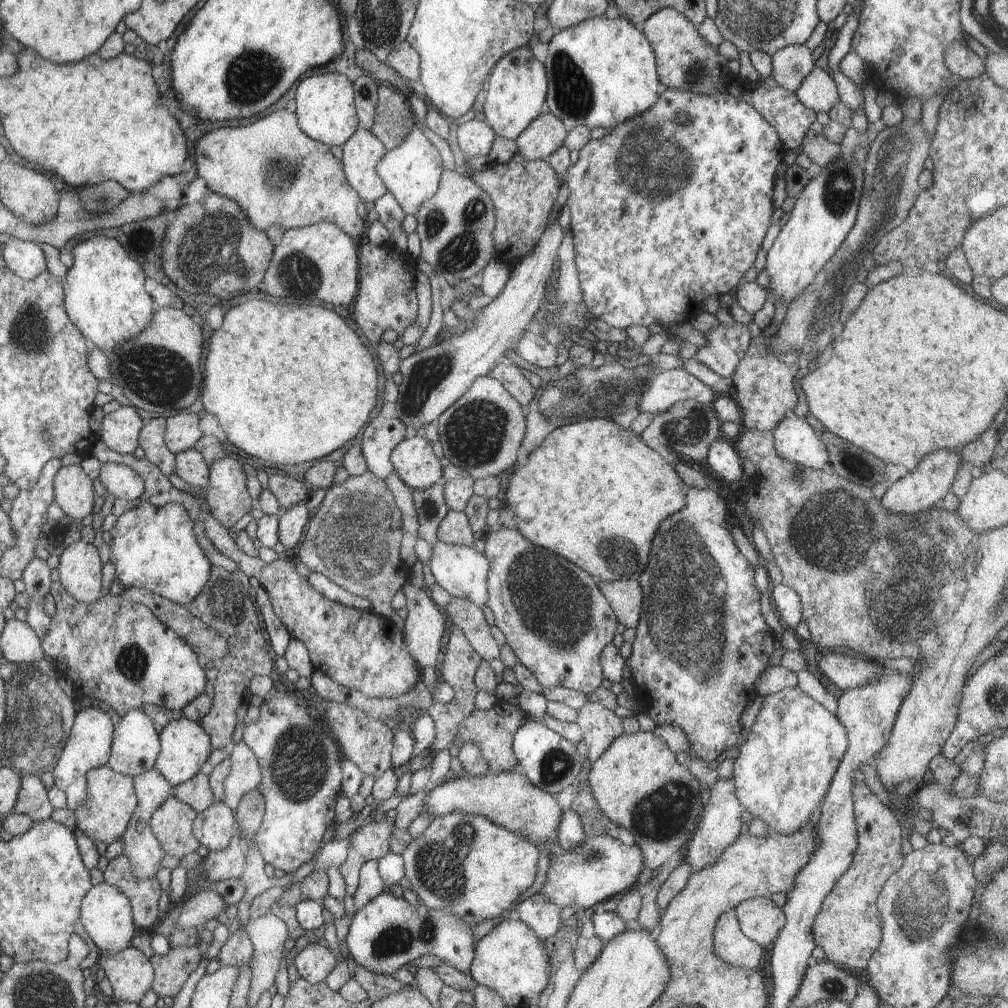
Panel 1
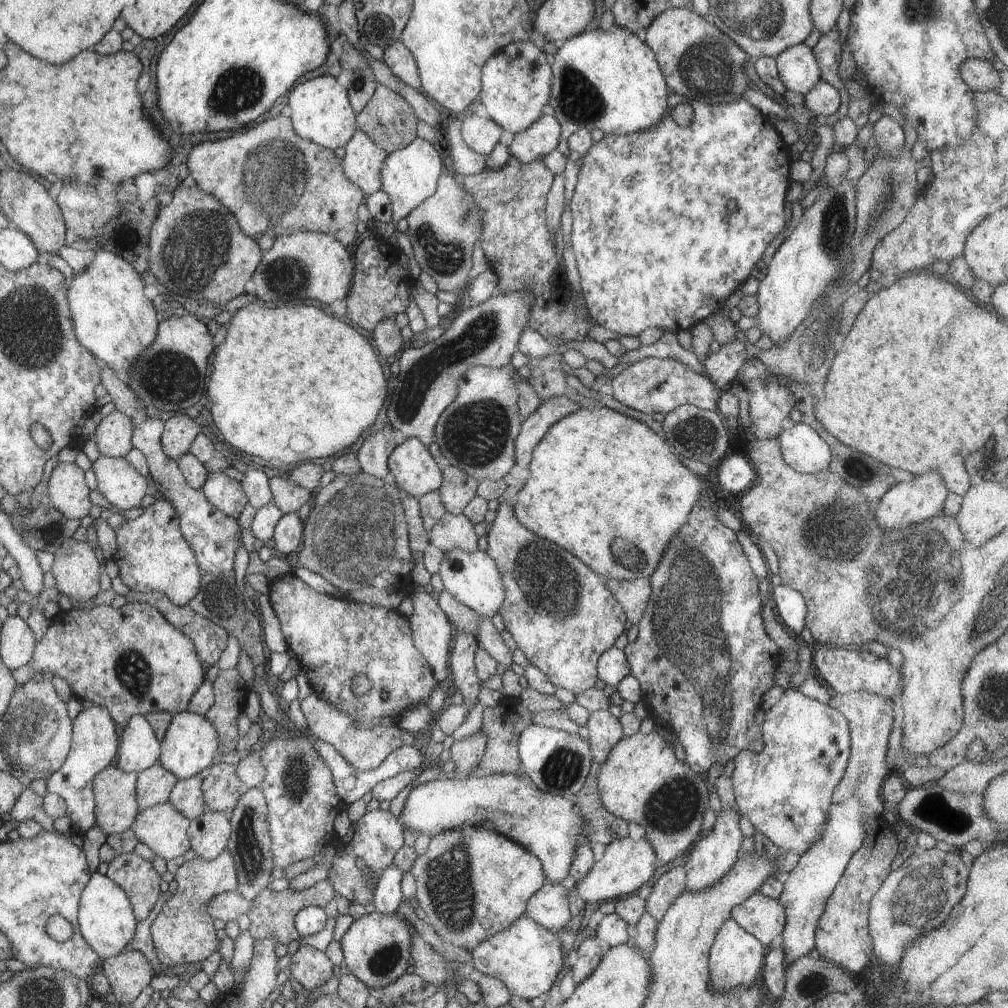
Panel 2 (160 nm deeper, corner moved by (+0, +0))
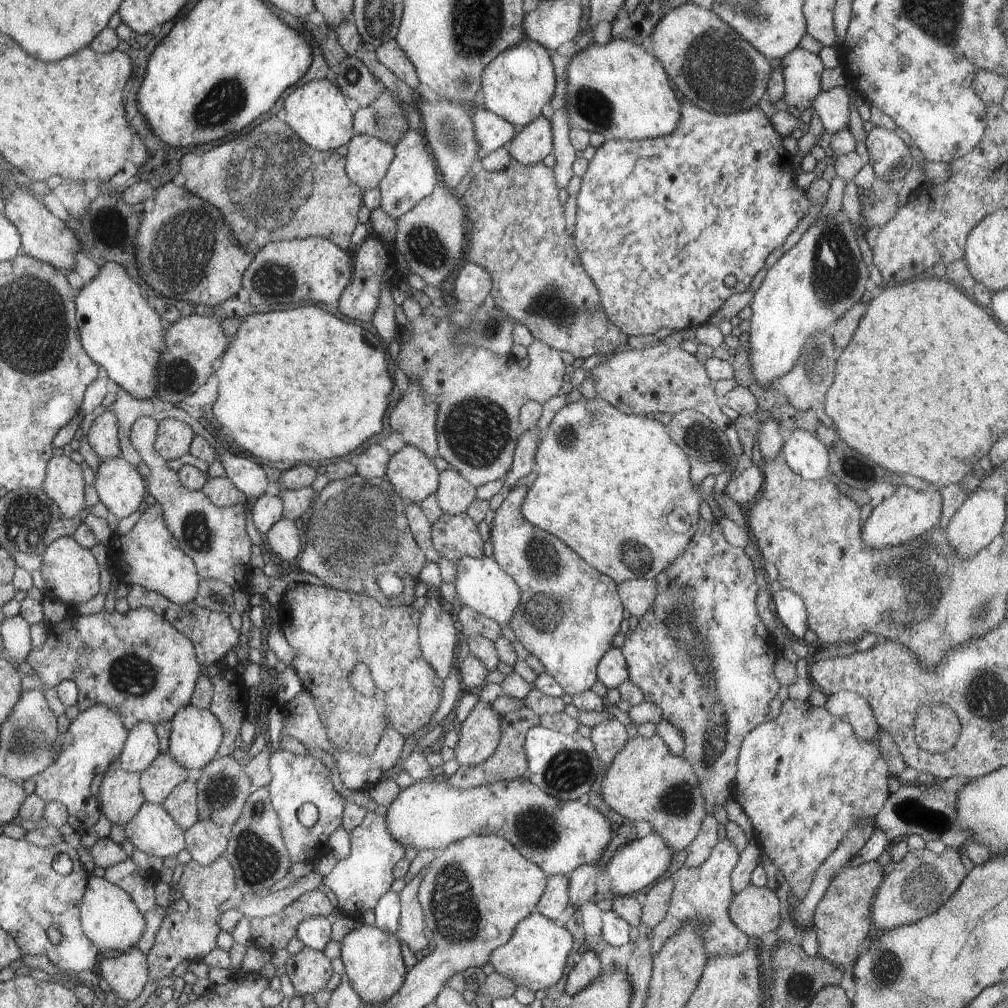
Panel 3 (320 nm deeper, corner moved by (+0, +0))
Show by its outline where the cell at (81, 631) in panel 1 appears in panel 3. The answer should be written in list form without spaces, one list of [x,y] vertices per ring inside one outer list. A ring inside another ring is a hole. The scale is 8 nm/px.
[[[142,607],[125,613],[102,610],[93,615],[72,614],[61,623],[47,627],[47,631],[44,646],[32,649],[25,661],[35,670],[44,687],[54,687],[63,680],[75,682],[79,690],[77,706],[80,711],[94,705],[107,705],[119,713],[130,731],[142,721],[153,725],[170,721],[176,712],[191,704],[192,690],[195,690],[196,680],[202,672],[195,645],[154,609]]]

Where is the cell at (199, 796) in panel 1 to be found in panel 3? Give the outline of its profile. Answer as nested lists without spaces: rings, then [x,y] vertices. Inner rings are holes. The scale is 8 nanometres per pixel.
[[[192,778],[184,781],[184,784],[179,784],[160,805],[166,809],[174,822],[186,832],[200,821],[197,796],[197,784]]]

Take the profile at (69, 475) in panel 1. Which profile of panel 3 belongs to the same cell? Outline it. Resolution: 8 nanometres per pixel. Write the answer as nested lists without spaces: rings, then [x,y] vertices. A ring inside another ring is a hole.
[[[63,453],[49,461],[42,489],[67,519],[84,508],[84,486],[80,464],[68,455]]]

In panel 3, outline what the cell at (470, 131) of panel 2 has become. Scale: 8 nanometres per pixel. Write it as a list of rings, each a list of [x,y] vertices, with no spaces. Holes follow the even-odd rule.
[[[482,107],[472,109],[471,117],[475,124],[475,137],[484,152],[491,153],[498,150],[516,136],[519,128],[501,116]]]

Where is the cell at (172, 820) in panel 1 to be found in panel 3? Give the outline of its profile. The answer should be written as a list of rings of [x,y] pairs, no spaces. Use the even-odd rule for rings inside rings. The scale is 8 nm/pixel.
[[[144,803],[135,818],[124,825],[124,832],[136,849],[163,859],[176,857],[187,848],[186,832],[156,803]]]

